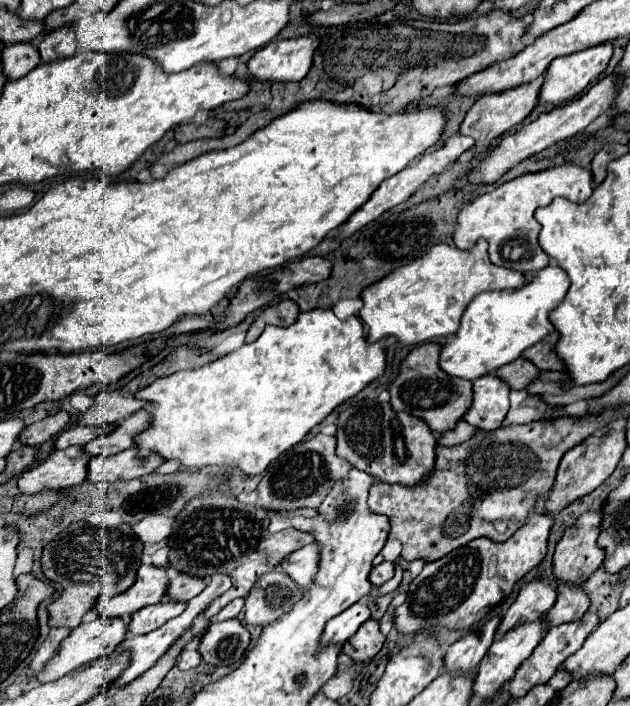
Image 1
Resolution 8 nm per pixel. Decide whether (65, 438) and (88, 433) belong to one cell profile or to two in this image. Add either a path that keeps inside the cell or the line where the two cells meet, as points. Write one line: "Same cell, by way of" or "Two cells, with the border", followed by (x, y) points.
Same cell, by way of (76, 435)

